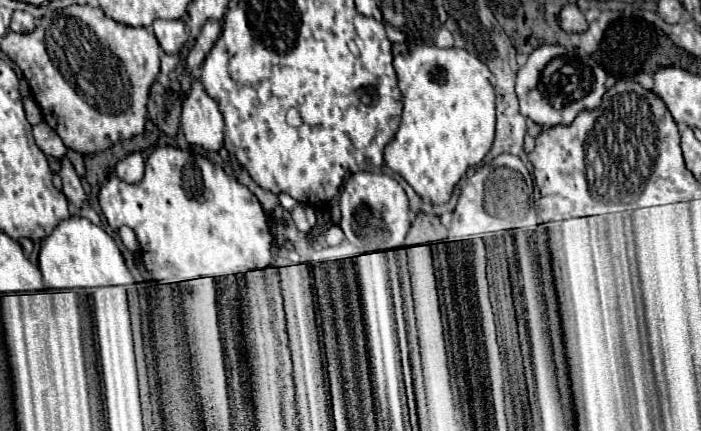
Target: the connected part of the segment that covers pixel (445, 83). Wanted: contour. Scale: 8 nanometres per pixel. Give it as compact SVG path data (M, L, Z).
M417 44L407 53L397 55L393 67L397 71L403 113L395 139L383 151L383 161L391 171L399 173L423 201L443 205L449 201L455 185L467 169L477 165L491 149L495 135L495 89L491 83L491 71L465 49L441 49L433 44Z

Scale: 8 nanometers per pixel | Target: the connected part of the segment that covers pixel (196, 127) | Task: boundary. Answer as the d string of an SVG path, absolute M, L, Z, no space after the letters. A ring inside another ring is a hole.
M199 81L183 103L181 129L187 143L193 147L201 147L205 151L219 151L223 147L223 117L217 103L205 95Z

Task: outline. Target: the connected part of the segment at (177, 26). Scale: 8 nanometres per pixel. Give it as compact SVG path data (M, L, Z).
M157 19L153 23L153 29L161 49L169 55L177 55L183 49L185 41L189 39L189 27L181 19L175 19L175 21Z

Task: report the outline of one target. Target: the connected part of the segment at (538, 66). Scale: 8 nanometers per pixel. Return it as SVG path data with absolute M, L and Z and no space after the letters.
M541 45L529 55L527 63L517 73L515 91L519 111L541 127L569 125L579 111L601 105L605 77L605 71L591 57L581 57L577 51L571 53L561 45Z

